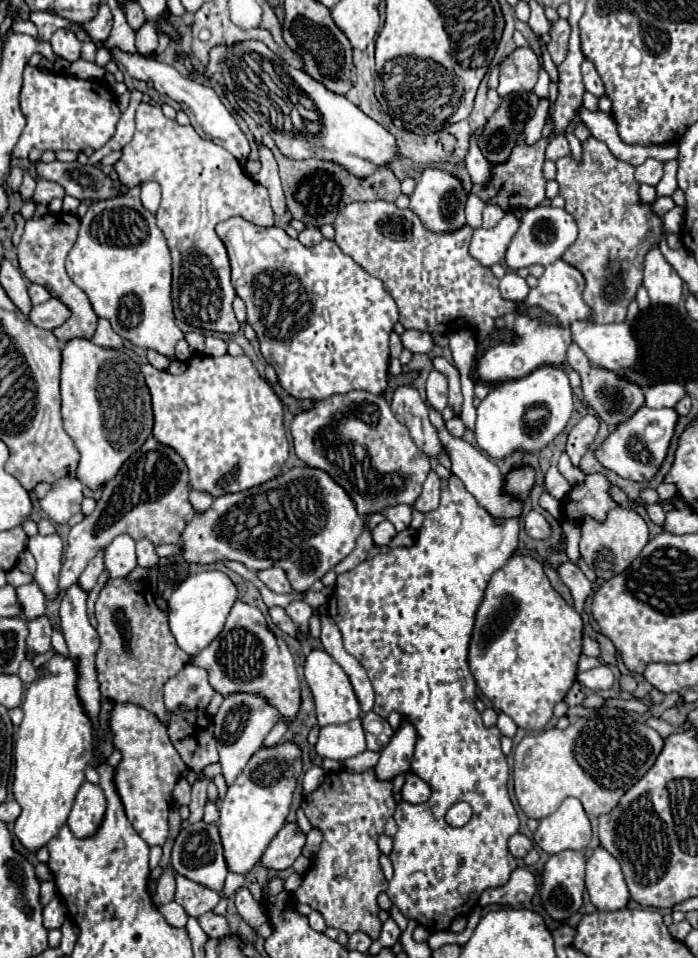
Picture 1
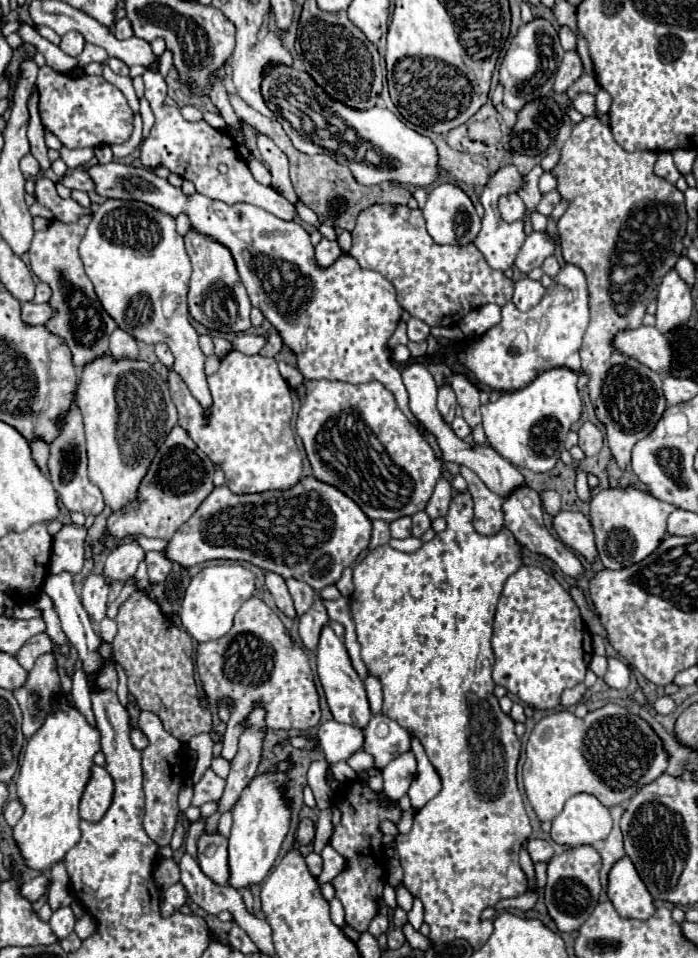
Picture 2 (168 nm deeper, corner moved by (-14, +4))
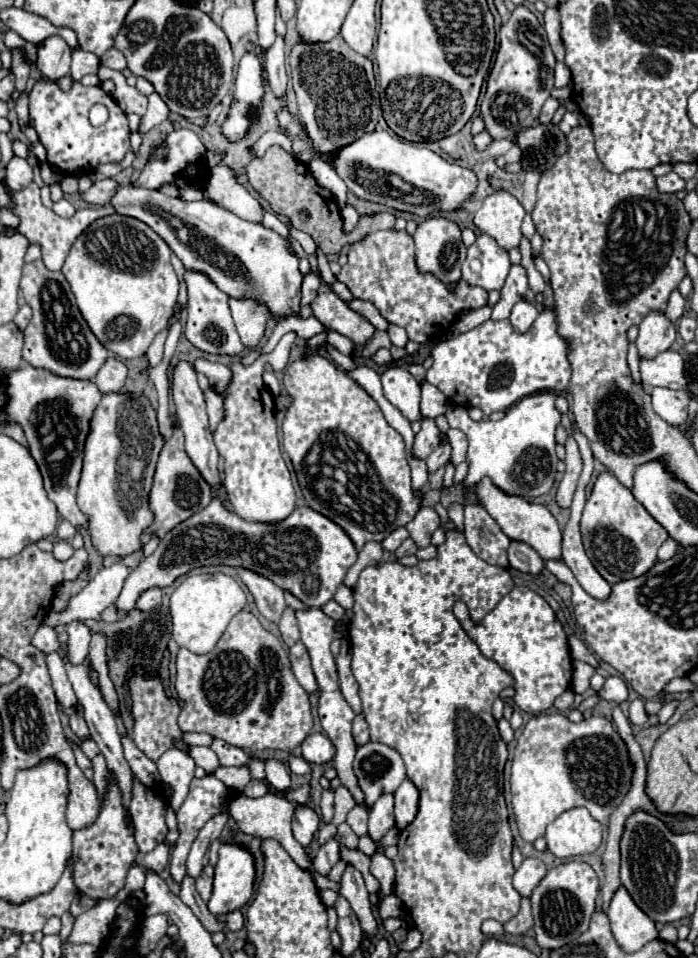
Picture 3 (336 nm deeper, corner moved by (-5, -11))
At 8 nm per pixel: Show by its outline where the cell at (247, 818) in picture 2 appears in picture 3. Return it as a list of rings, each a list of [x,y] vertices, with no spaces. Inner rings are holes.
[[[222,842],[208,910],[216,916],[224,916],[242,908],[254,894],[254,878],[256,866],[252,852],[242,844]]]

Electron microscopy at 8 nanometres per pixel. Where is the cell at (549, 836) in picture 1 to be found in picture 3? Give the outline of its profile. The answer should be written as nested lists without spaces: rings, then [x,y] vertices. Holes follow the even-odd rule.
[[[572,808],[560,814],[544,834],[548,852],[556,858],[592,854],[602,842],[602,826],[586,808]]]

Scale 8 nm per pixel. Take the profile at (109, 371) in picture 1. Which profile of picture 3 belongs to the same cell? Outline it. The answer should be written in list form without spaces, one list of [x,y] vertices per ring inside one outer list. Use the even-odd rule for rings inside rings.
[[[110,392],[102,396],[100,404],[96,406],[90,418],[90,432],[86,436],[86,448],[84,448],[84,468],[78,486],[78,506],[84,514],[90,516],[90,540],[102,556],[108,554],[126,556],[142,548],[140,536],[146,524],[150,524],[148,492],[152,488],[156,460],[164,442],[166,438],[158,430],[156,410],[152,408],[150,400],[144,394]]]

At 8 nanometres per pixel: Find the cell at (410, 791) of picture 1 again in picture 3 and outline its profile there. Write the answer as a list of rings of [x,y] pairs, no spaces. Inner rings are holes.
[[[406,778],[398,790],[396,790],[396,804],[394,804],[394,816],[396,816],[396,826],[404,830],[418,814],[418,802],[420,802],[420,792],[416,784]]]

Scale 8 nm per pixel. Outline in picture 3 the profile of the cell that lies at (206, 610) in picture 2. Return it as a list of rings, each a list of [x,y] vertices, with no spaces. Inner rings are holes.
[[[196,574],[188,576],[170,596],[172,614],[172,638],[180,648],[188,648],[194,654],[210,652],[232,616],[246,606],[246,594],[238,582],[226,574]]]

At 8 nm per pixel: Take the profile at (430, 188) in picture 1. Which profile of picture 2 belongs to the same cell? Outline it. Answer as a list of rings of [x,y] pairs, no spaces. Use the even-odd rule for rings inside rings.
[[[441,183],[429,193],[423,207],[423,217],[427,223],[427,233],[437,245],[469,245],[481,229],[481,219],[471,199],[457,185],[451,183]]]

